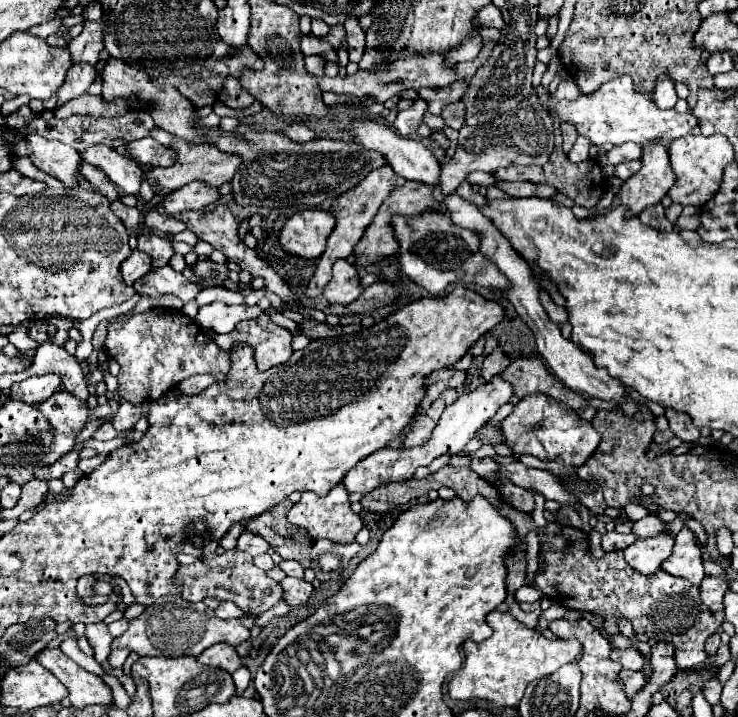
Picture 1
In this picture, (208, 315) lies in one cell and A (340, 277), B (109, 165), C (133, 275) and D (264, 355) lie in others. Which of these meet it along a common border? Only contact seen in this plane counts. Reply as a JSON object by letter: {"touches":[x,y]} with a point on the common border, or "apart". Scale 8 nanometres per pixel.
{"A":"apart","B":"apart","C":"apart","D":{"touches":[247,319]}}

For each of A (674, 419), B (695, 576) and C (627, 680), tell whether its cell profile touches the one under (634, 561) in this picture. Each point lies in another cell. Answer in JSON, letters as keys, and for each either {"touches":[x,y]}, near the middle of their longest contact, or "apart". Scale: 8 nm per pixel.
{"A":"apart","B":{"touches":[669,555]},"C":"apart"}

